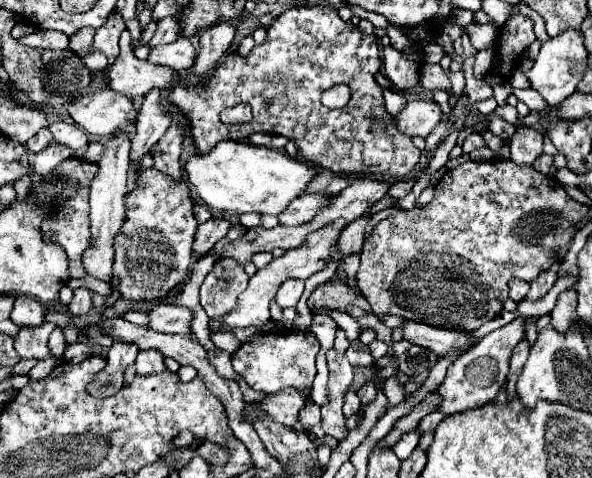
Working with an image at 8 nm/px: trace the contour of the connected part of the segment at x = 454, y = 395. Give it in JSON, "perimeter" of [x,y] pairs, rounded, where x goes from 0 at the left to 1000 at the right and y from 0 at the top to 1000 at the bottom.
{"perimeter":[[[883,663],[867,667],[860,680],[819,701],[806,722],[799,722],[792,734],[785,734],[762,759],[748,805],[738,814],[738,822],[745,822],[745,831],[748,831],[748,843],[742,856],[752,868],[792,860],[799,851],[833,839],[833,831],[843,822],[846,805],[853,801],[867,726],[887,705],[887,680],[890,680],[890,672]]]}

